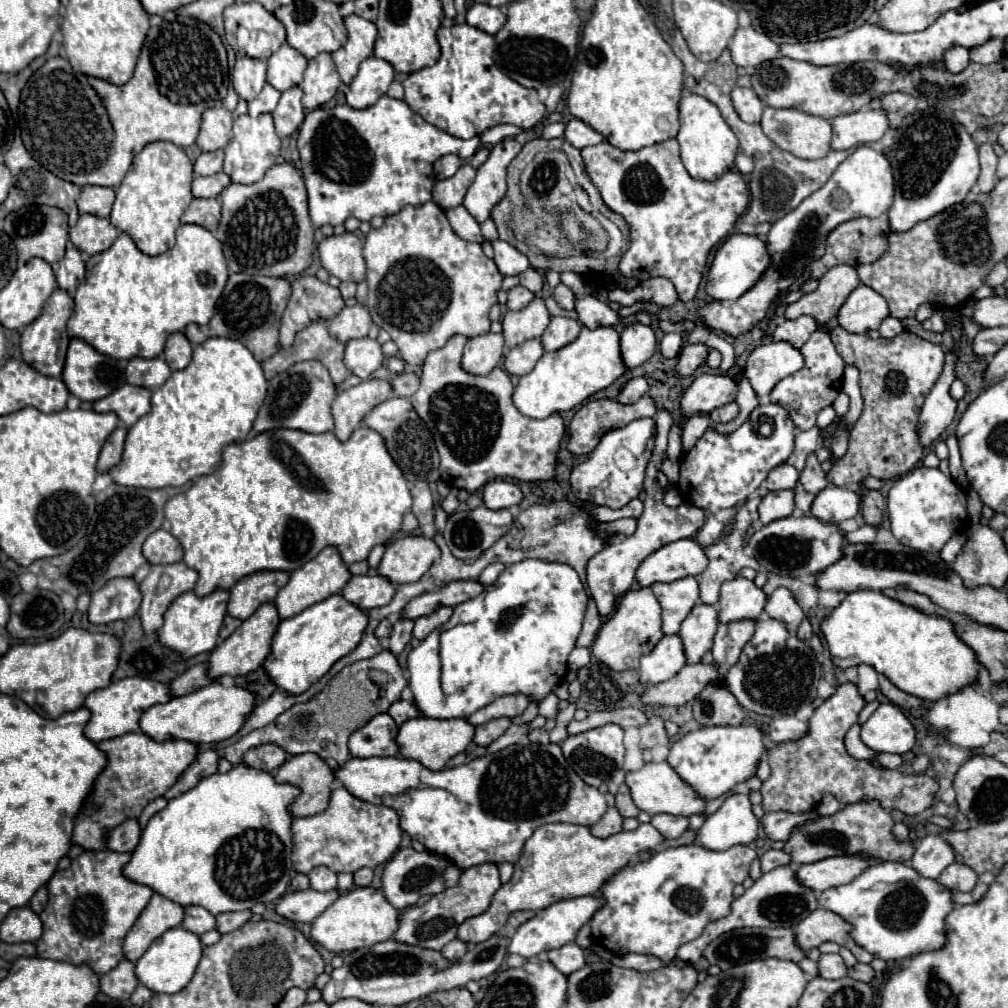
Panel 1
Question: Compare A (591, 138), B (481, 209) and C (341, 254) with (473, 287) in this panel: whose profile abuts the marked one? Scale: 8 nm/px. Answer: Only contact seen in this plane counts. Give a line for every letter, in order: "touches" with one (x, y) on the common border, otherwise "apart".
A: apart
B: apart
C: touches (363, 259)

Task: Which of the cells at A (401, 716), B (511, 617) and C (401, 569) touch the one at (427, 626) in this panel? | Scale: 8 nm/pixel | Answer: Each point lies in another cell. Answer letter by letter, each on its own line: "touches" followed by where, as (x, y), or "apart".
A: apart
B: touches (437, 628)
C: apart

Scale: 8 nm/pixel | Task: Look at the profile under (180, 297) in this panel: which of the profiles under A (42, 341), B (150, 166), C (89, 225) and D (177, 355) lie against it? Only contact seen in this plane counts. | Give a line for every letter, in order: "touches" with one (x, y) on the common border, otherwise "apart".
A: touches (69, 317)
B: touches (147, 253)
C: touches (104, 249)
D: touches (167, 338)

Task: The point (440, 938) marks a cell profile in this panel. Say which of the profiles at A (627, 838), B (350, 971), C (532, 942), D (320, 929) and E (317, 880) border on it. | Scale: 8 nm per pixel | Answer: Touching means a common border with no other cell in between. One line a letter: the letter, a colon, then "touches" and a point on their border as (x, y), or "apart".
A: touches (480, 913)
B: touches (416, 945)
C: apart
D: touches (398, 925)
E: apart

